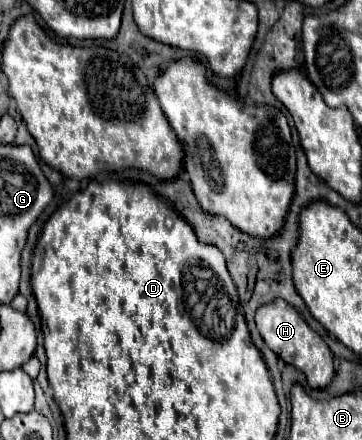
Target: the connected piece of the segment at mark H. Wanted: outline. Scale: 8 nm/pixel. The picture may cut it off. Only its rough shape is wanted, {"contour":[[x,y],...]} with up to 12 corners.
{"contour":[[287,301],[257,309],[265,343],[315,389],[333,375],[327,343]]}

